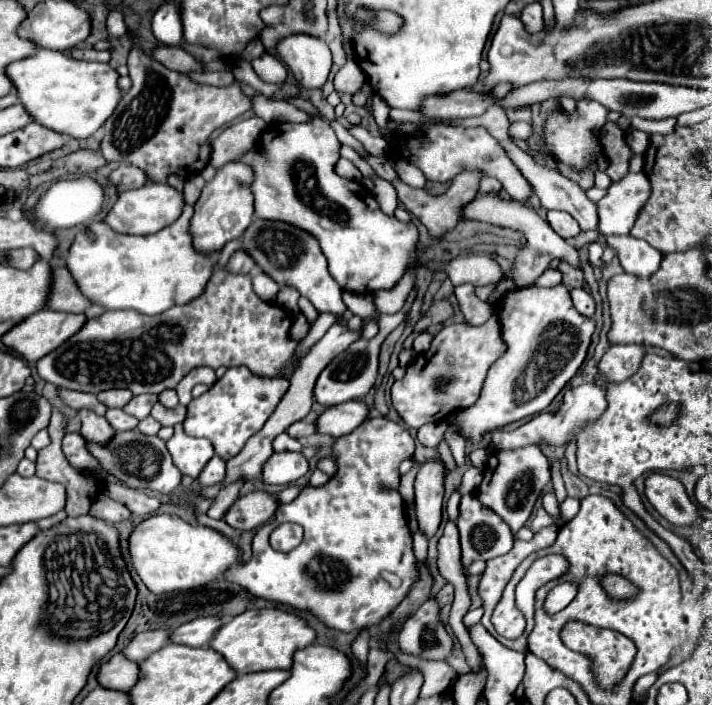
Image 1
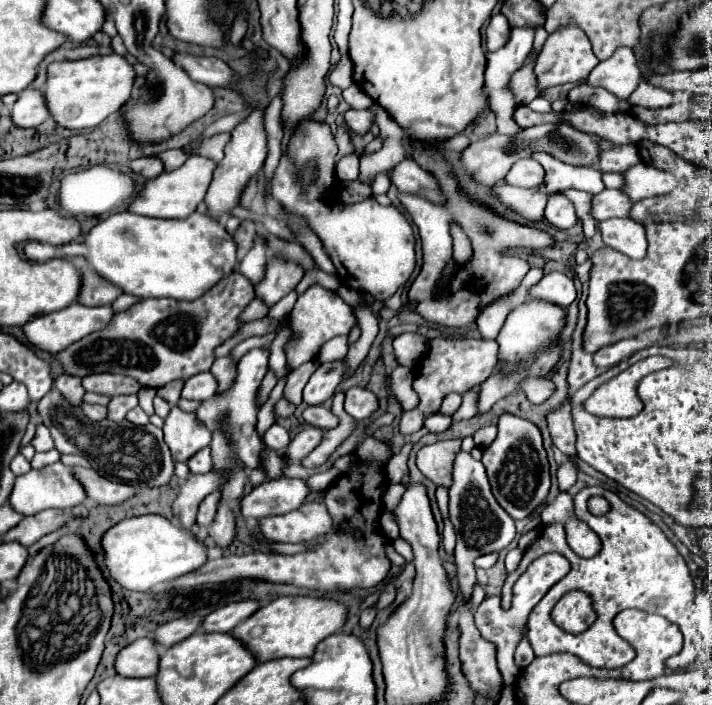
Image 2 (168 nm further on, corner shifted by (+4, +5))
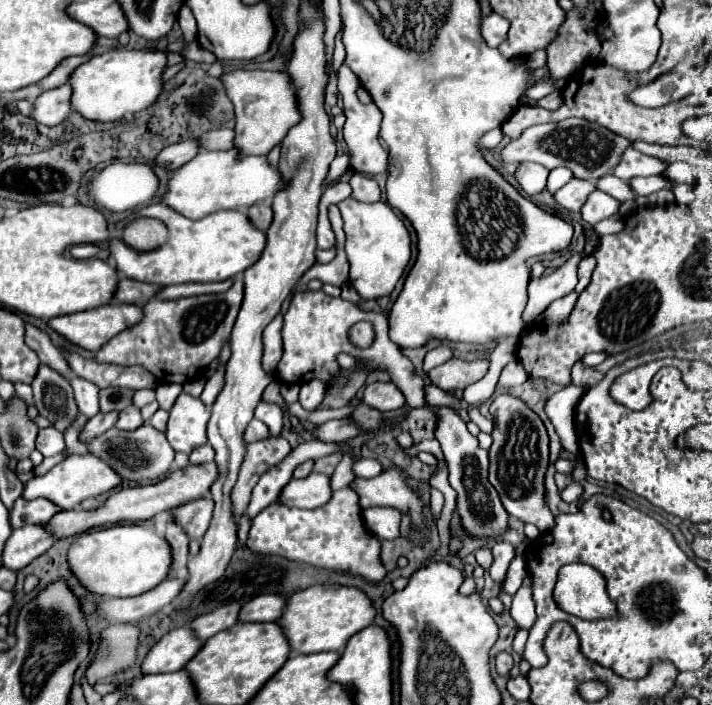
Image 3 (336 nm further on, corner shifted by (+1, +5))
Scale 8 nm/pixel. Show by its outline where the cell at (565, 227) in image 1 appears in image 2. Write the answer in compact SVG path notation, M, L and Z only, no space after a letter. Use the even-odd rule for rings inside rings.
M554 194L552 198L548 198L544 216L550 224L554 224L560 230L568 230L578 222L576 212L574 212L574 204L564 194Z

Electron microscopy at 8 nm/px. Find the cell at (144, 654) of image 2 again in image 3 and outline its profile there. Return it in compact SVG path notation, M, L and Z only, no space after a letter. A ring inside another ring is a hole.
M185 628L171 630L165 634L143 658L141 670L143 674L159 674L159 672L175 672L181 670L201 648L201 642L193 636L193 632Z

